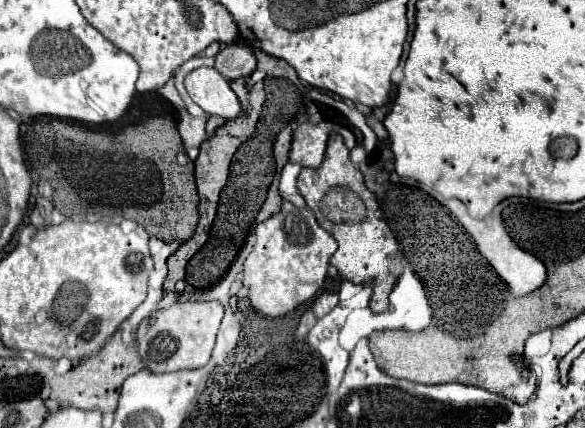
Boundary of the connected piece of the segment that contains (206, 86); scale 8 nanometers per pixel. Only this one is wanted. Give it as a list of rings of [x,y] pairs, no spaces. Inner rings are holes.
[[[198,67],[184,79],[186,91],[208,115],[234,119],[240,115],[240,101],[230,83],[214,67]]]

